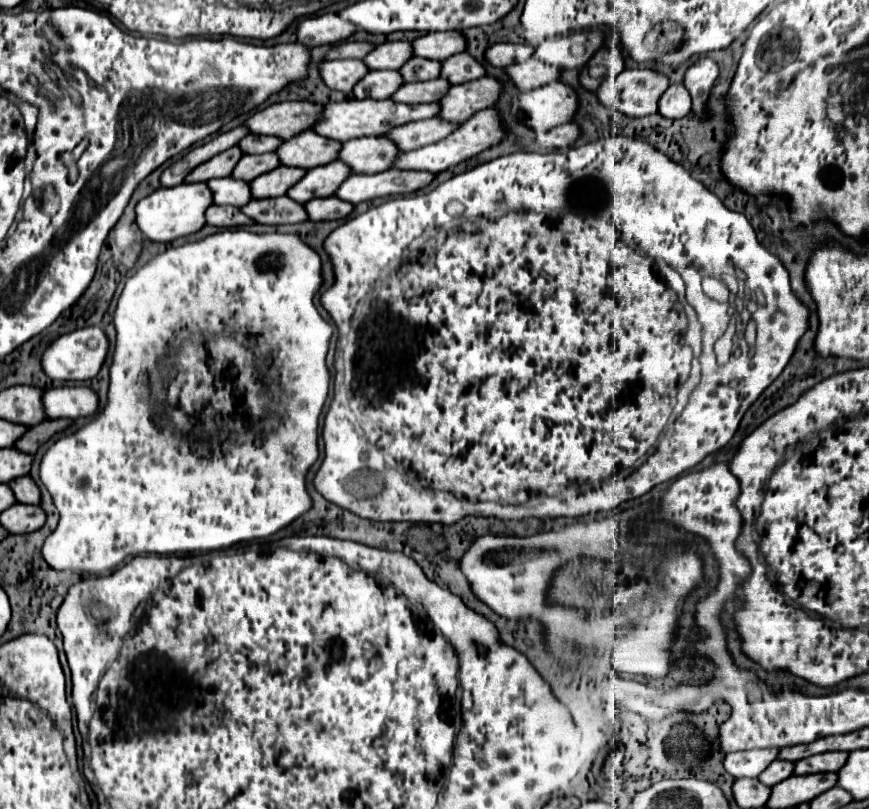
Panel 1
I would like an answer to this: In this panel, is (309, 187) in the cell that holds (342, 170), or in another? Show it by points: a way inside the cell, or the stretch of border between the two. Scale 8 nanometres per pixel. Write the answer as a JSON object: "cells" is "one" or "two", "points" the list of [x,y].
{"cells":"one","points":[[309,184]]}

